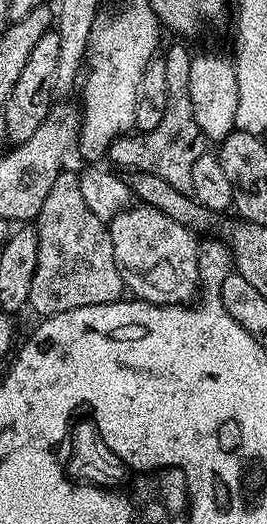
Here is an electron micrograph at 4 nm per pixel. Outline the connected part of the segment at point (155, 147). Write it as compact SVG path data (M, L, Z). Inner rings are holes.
M170 46L164 52L164 59L167 68L167 108L164 110L164 118L151 131L135 133L133 135L135 138L132 138L133 136L115 138L108 149L108 158L115 162L113 165L119 171L151 173L152 176L167 181L172 188L190 194L192 167L208 150L208 141L196 124L189 95L192 54L182 46Z

